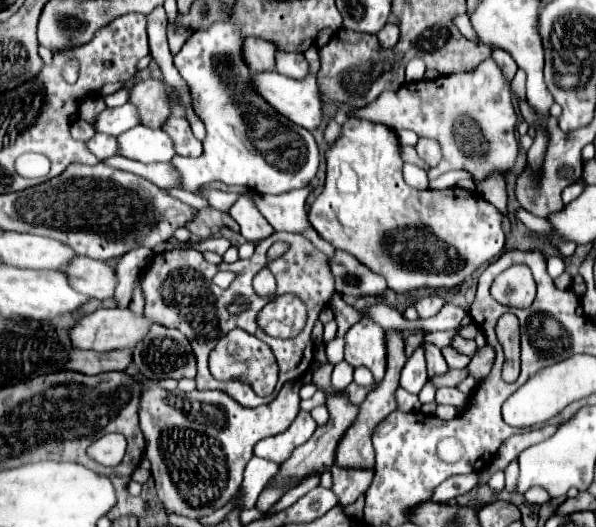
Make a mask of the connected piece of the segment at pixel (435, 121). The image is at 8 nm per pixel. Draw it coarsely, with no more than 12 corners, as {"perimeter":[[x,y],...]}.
{"perimeter":[[494,59],[350,113],[438,139],[436,179],[510,171],[512,91]]}

